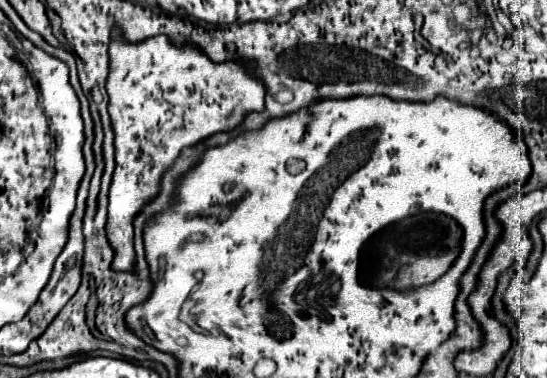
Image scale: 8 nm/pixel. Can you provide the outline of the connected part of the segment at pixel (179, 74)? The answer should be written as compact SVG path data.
M112 32L108 112L114 126L116 170L110 186L108 240L116 250L114 270L130 270L134 262L132 220L158 192L164 170L180 150L206 136L238 126L246 112L264 108L264 86L238 62L214 64L194 46L176 48L164 36L128 44Z

